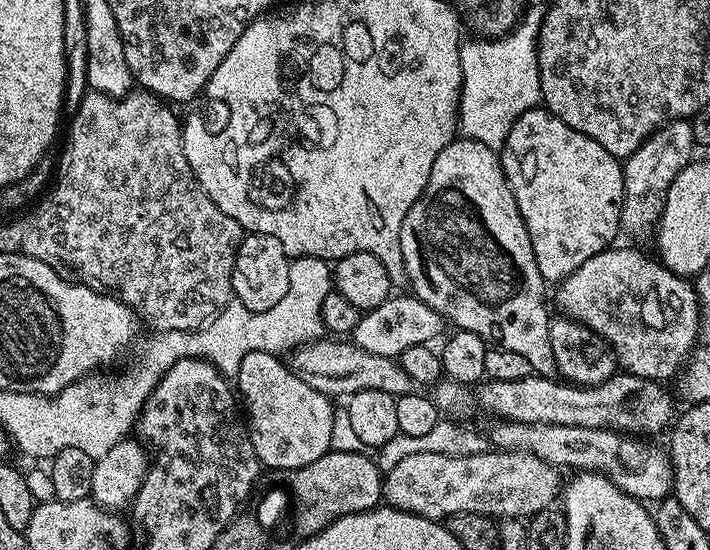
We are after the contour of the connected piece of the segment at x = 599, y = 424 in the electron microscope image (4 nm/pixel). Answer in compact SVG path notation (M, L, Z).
M623 370L595 386L577 386L556 380L539 374L518 382L488 380L479 385L480 404L501 421L615 429L621 434L635 434L640 438L652 438L648 436L664 427L665 431L673 423L672 396L663 383L631 376Z

